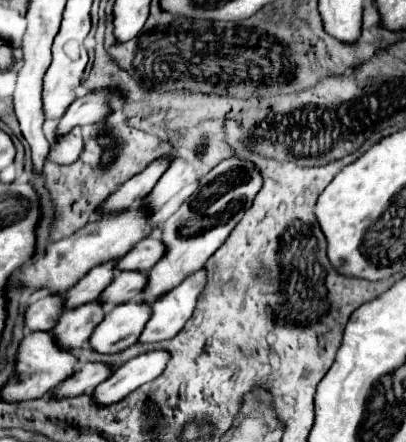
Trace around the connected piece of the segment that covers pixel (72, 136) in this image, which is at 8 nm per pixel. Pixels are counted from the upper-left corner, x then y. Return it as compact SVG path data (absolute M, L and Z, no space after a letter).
M75 128L67 136L59 138L57 142L53 142L51 160L57 162L57 164L59 162L73 164L79 158L81 150L83 150L83 134L81 134L81 128Z

